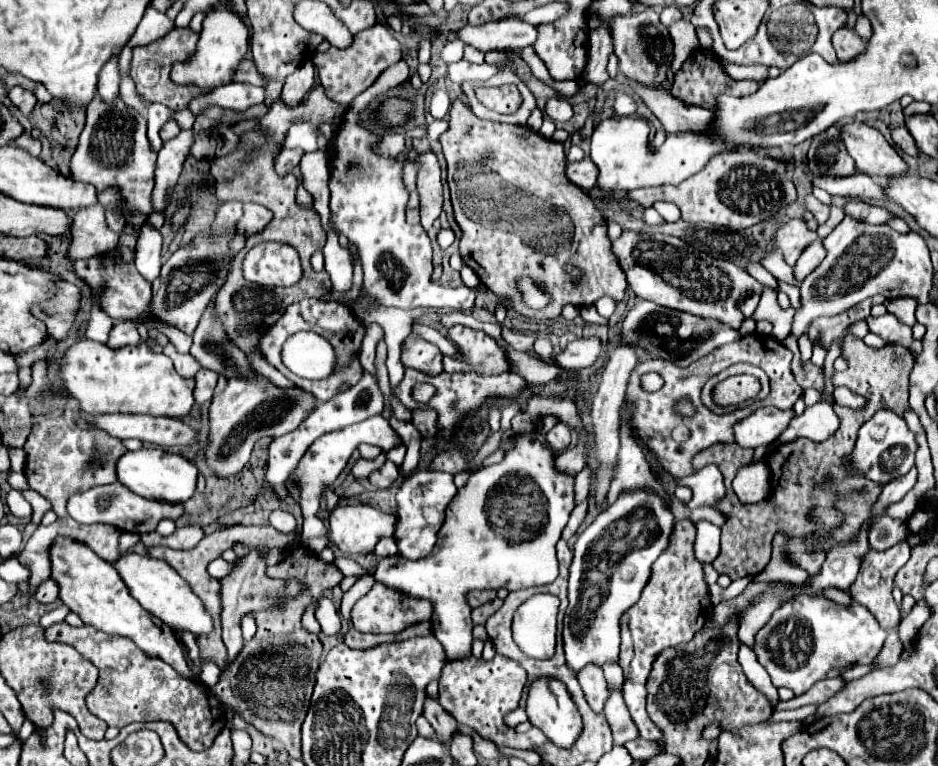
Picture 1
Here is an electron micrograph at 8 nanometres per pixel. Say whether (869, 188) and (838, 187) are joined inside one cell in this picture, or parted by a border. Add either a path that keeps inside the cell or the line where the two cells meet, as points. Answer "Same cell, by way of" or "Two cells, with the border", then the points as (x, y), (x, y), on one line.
Same cell, by way of (854, 185)

